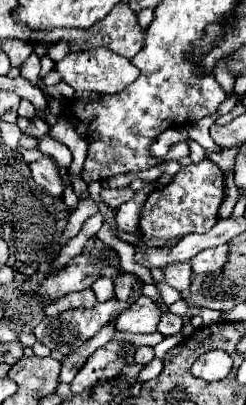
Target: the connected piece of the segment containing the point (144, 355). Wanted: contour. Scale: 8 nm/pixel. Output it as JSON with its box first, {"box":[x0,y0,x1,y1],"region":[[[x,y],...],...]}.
{"box":[134,346,155,366],"region":[[[142,346],[137,348],[134,361],[137,364],[146,366],[154,359],[154,357],[155,354],[152,347]]]}

